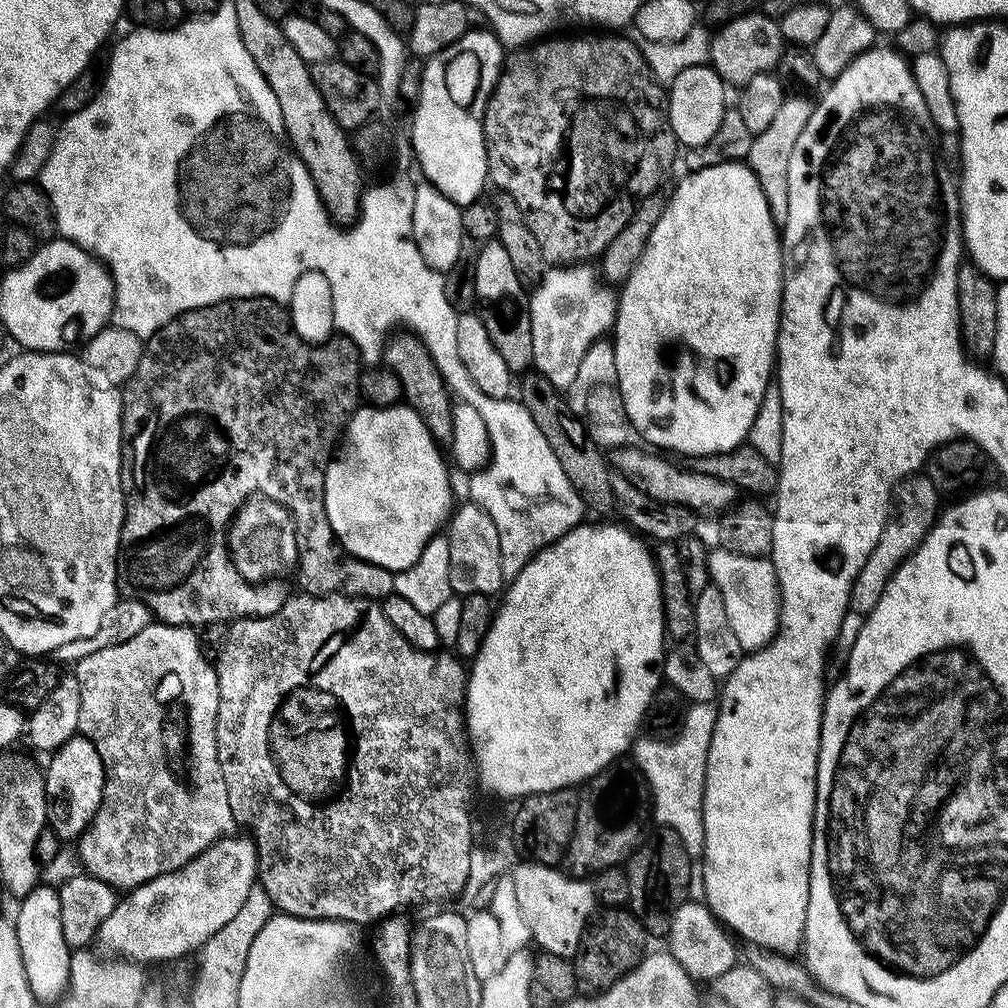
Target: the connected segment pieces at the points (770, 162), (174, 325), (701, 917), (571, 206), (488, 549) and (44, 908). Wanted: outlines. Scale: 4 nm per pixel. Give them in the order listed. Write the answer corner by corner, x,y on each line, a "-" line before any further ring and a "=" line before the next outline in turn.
785,95
778,114
770,122
766,130
755,133
750,142
750,154
746,157
748,169
758,178
758,186
762,186
762,194
766,194
766,206
770,206
770,214
778,226
786,222
786,214
790,214
790,154
794,154
794,146
806,122
810,122
813,101
804,96
=
252,296
248,300
222,300
214,305
206,305
204,308
192,309
189,312
182,313
180,316
176,316
169,324
162,326
162,328
154,333
153,336
149,337
144,344
144,356
138,362
138,370
134,370
134,374
122,388
122,407
120,409
120,485
124,487
124,525
120,531
120,553
116,559
116,587
119,595
124,598
131,597
133,600
140,600
148,607
151,615
161,624
205,626
212,623
225,623
241,620
247,616
269,616
270,614
274,614
283,604
285,604
285,597
280,597
279,590
270,588
274,586
269,586
267,583
248,583
247,580
244,580
232,564
226,539
226,533
229,529
229,524
231,524
233,520
233,516
235,516
239,508
248,501
249,497
253,497
257,494
280,503
282,507
290,513
293,522
296,524
297,554
299,556
298,573
300,572
300,582
304,586
303,591
305,593
316,596
331,596
339,593
341,596
360,596
363,600
374,600
377,602
382,602
387,596
393,595
393,573
387,572
385,568
378,566
377,564
371,564
365,560
360,560
356,556
342,554
339,540
333,537
330,518
326,518
326,506
324,505
324,471
328,468
328,462
332,459
334,449
337,447
344,429
348,427
349,420
352,419
352,415
362,404
362,397
360,394
361,371
362,361
360,359
360,352
354,346
354,342
350,342
344,336
336,334
333,335
331,339
325,341
324,344
317,344
315,346
307,344
292,328
289,309
285,307
281,301
267,300
261,296
=
688,898
674,910
666,937
666,943
668,943
666,948
678,962
678,966
682,966
682,970
686,970
686,974
691,976
693,981
715,982
722,974
726,974
726,970
736,967
738,944
733,933
716,919
716,915
708,909
708,905
699,899
696,900
=
600,34
604,36
568,36
565,40
552,40
553,38
544,38
539,42
533,42
519,50
512,50
507,53
504,61
504,67
500,70
500,77
498,82
494,86
494,90
488,95
488,105
484,111
484,141
486,142
486,158
488,159
488,178
494,185
497,184
501,193
507,193
510,197
514,198
514,202
517,203
524,213
524,221
528,224
530,230
534,234
534,238
538,240
538,245
541,247
542,254
545,261
552,266
571,266
581,262
588,262
592,259
599,257
601,252
607,250
610,246
610,242
617,237
618,232
622,230
624,226
631,220
631,216
634,214
638,203
647,198
647,196
655,193
660,188
659,184
663,182
664,175
672,168
672,163
677,163
678,145
676,142
676,135
674,130
670,126
668,121
668,113
666,111
666,92
662,87
661,81
656,79
656,75
650,70
650,66
644,61
644,55
640,53
639,47
635,43
631,44
626,37
620,36
624,34
=
465,502
453,511
446,525
446,535
450,546
450,586
453,593
461,598
470,594
495,597
495,592
499,593
506,581
502,574
502,546
498,546
498,526
494,526
494,518
490,518
482,506
=
37,886
27,897
19,901
14,923
18,934
18,946
22,950
22,966
26,966
26,978
37,1001
59,1001
70,984
70,949
62,936
62,919
59,918
59,894
55,887

